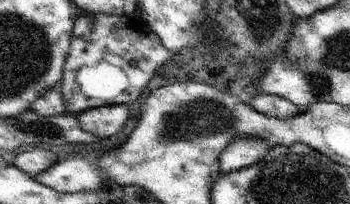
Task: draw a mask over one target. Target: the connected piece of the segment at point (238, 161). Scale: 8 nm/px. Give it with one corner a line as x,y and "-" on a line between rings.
233,138
233,142
221,154
221,174
239,172
259,164
269,154
271,147
261,138

